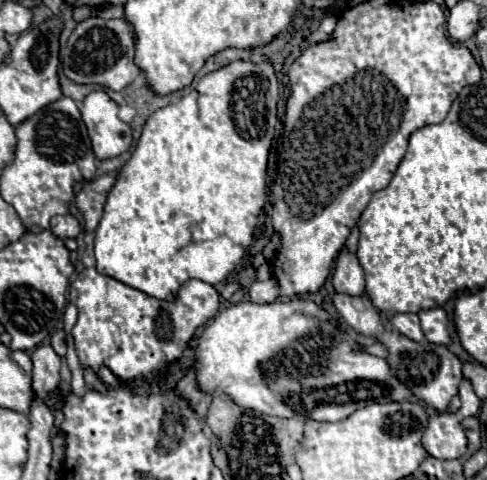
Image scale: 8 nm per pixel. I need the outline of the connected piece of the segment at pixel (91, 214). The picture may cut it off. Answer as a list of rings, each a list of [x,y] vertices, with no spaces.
[[[106,174],[100,176],[88,184],[84,184],[82,192],[76,196],[76,204],[78,208],[84,212],[86,218],[86,232],[94,232],[98,226],[98,220],[102,216],[102,206],[106,202],[108,190],[112,188],[114,182],[114,174]]]

